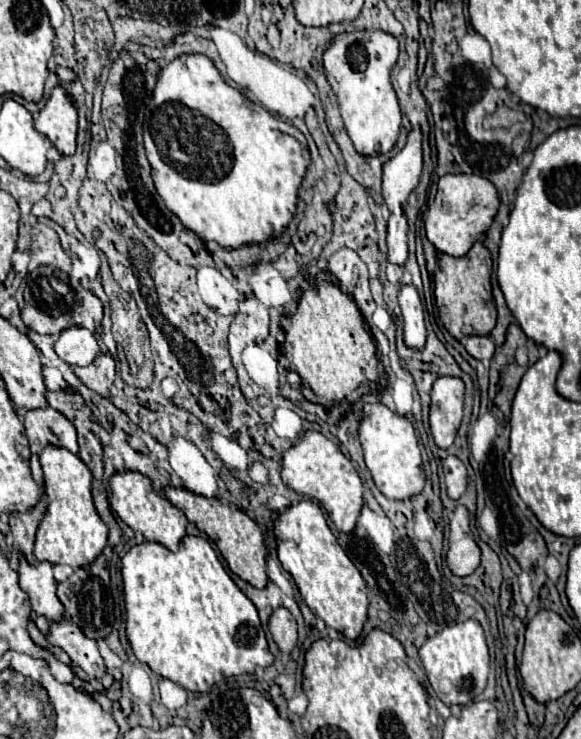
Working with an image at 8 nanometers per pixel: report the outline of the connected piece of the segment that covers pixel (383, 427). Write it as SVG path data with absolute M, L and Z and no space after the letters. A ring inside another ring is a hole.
M379 402L367 404L365 418L359 426L359 440L365 452L365 464L381 494L385 494L389 500L407 500L423 492L425 474L421 468L421 450L415 430L405 416L393 414L387 406Z

